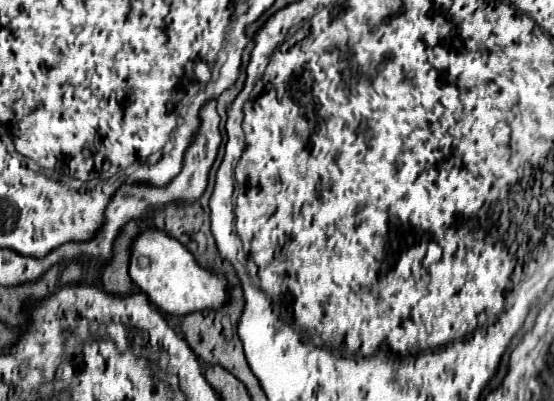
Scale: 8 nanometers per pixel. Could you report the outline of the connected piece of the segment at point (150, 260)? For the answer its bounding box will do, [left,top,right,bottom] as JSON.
[130,229,228,317]

